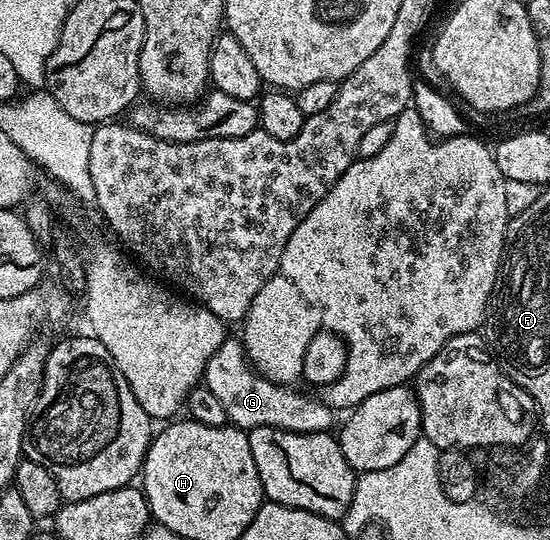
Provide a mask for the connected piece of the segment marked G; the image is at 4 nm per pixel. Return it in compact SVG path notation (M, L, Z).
M227 337L215 349L215 353L207 361L203 376L204 386L215 393L216 399L220 401L225 410L225 418L234 427L242 429L252 429L254 427L278 427L284 431L298 431L299 433L315 433L316 431L328 432L329 426L333 423L334 412L326 403L322 403L320 398L304 395L292 386L284 383L272 383L267 377L263 377L253 368L252 363L245 356L245 346L240 338Z

